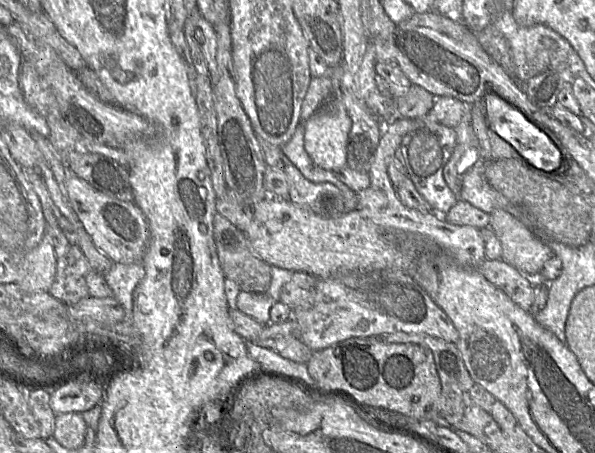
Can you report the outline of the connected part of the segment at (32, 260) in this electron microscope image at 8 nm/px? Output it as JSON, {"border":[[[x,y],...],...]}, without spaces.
{"border":[[[45,232],[41,242],[25,257],[23,276],[18,285],[26,292],[49,292],[57,272],[57,257],[54,252],[52,239]]]}

